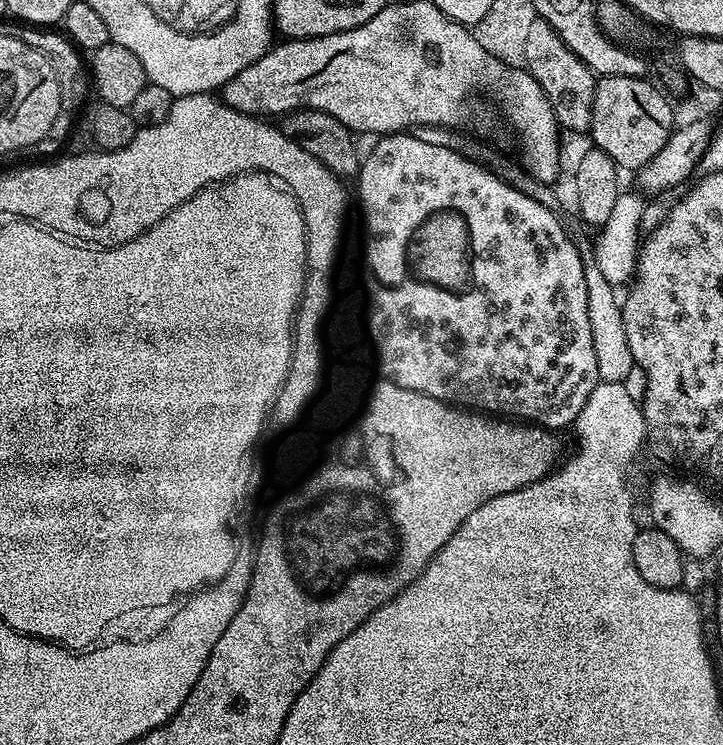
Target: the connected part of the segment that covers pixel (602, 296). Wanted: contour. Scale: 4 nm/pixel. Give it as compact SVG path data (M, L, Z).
M577 235L576 248L582 258L583 274L586 277L587 314L590 321L590 334L594 340L595 358L598 360L598 372L603 383L623 383L634 370L633 356L626 340L623 307L617 291L602 275L595 258L593 243Z

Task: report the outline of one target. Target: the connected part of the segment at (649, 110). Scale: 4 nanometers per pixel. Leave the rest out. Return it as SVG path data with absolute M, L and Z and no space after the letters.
M601 76L596 81L590 137L593 145L602 149L616 163L617 169L639 170L646 166L673 134L669 97L657 88L648 78L639 76Z

